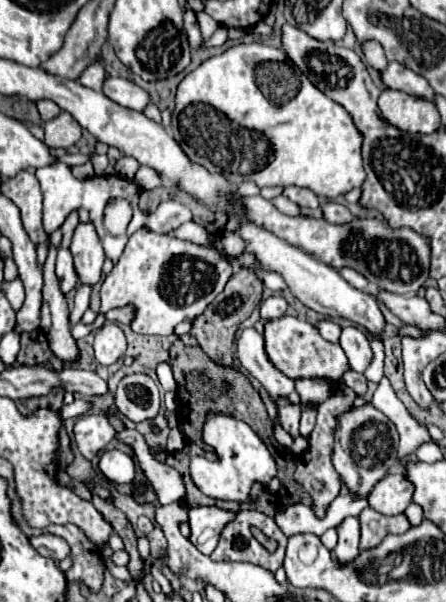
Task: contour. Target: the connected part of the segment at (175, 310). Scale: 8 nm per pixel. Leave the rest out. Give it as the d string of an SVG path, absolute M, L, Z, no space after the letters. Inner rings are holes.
M141 227L129 237L123 255L101 285L101 313L131 305L135 309L135 317L131 319L131 329L135 333L171 335L181 321L199 317L223 291L231 275L231 263L219 257L217 251L183 243L173 233L159 235ZM169 263L171 271L167 271Z

